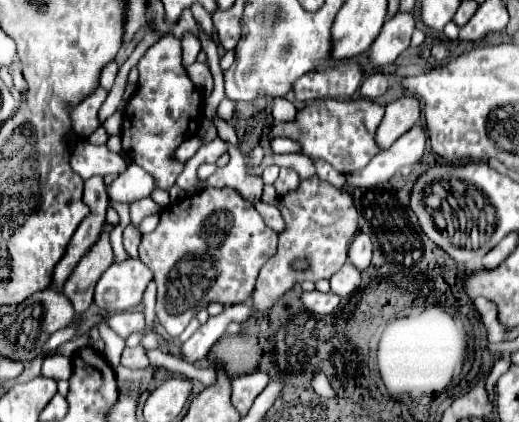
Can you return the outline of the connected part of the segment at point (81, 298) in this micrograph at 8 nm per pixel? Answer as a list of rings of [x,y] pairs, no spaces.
[[[106,225],[98,243],[90,249],[90,255],[82,257],[82,261],[76,265],[76,269],[72,271],[72,275],[62,287],[62,293],[72,303],[76,315],[82,315],[90,307],[90,303],[94,301],[94,285],[114,261],[112,247],[108,241],[110,231],[112,231],[112,225]]]

